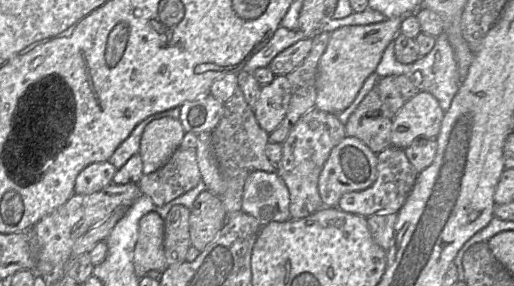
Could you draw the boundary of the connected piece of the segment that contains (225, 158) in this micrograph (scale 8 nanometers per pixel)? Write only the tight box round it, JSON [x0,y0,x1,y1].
[211,87,276,214]

